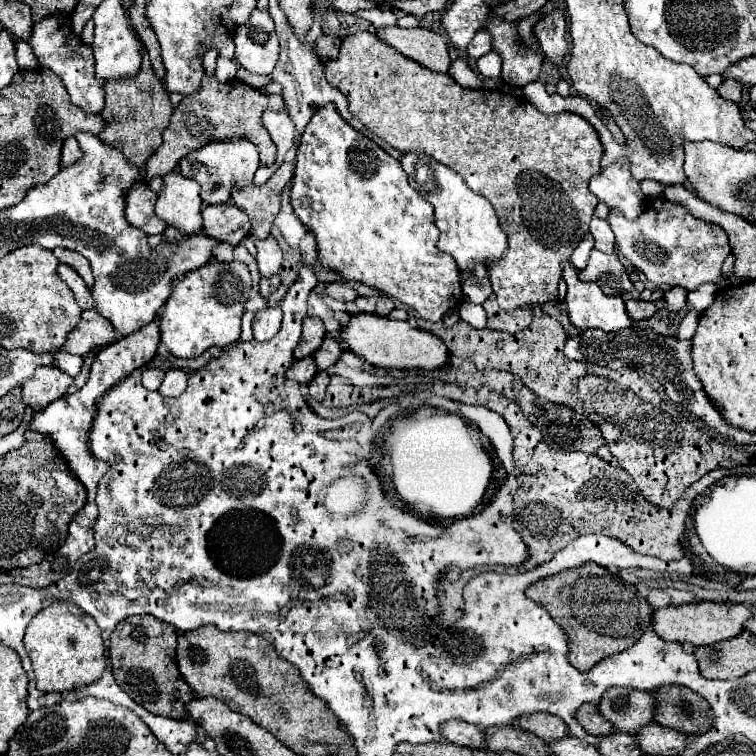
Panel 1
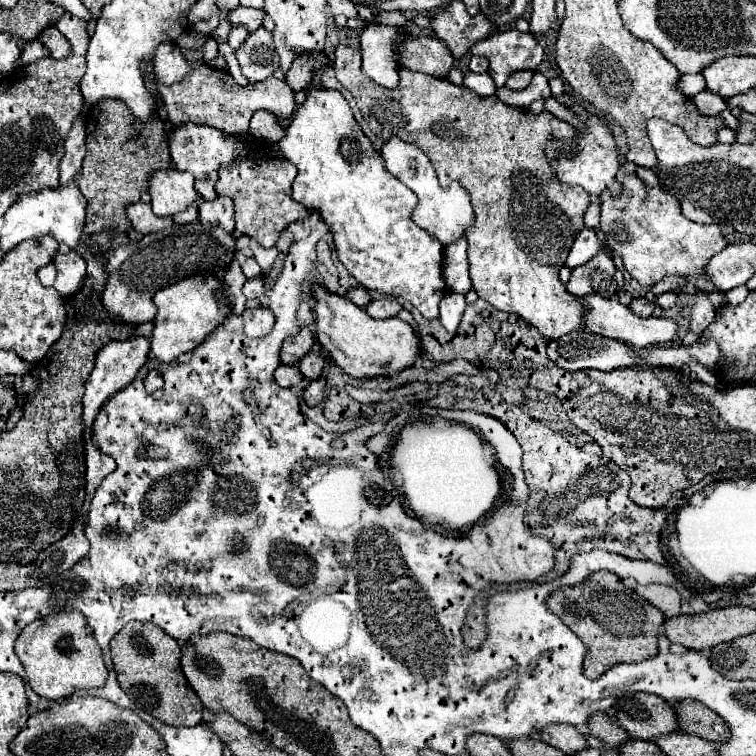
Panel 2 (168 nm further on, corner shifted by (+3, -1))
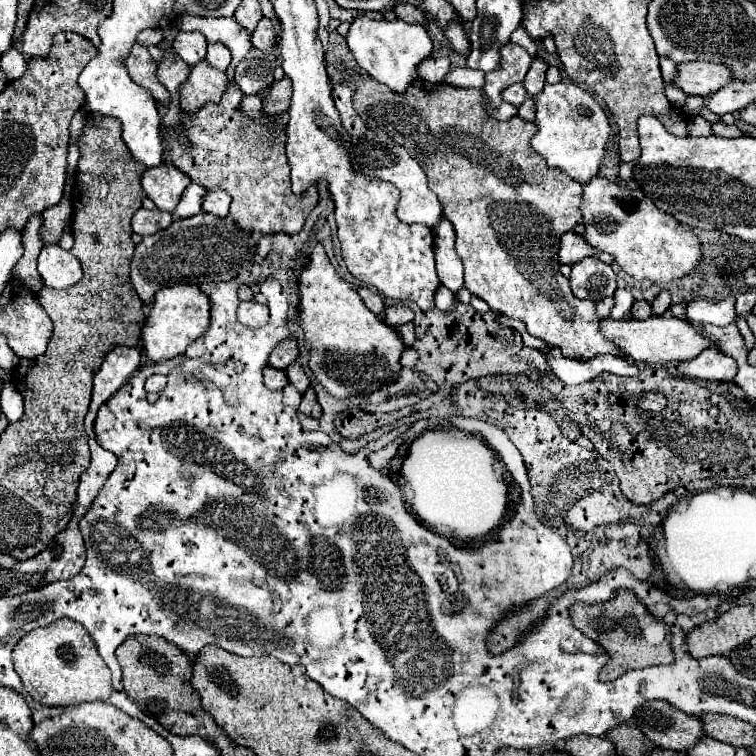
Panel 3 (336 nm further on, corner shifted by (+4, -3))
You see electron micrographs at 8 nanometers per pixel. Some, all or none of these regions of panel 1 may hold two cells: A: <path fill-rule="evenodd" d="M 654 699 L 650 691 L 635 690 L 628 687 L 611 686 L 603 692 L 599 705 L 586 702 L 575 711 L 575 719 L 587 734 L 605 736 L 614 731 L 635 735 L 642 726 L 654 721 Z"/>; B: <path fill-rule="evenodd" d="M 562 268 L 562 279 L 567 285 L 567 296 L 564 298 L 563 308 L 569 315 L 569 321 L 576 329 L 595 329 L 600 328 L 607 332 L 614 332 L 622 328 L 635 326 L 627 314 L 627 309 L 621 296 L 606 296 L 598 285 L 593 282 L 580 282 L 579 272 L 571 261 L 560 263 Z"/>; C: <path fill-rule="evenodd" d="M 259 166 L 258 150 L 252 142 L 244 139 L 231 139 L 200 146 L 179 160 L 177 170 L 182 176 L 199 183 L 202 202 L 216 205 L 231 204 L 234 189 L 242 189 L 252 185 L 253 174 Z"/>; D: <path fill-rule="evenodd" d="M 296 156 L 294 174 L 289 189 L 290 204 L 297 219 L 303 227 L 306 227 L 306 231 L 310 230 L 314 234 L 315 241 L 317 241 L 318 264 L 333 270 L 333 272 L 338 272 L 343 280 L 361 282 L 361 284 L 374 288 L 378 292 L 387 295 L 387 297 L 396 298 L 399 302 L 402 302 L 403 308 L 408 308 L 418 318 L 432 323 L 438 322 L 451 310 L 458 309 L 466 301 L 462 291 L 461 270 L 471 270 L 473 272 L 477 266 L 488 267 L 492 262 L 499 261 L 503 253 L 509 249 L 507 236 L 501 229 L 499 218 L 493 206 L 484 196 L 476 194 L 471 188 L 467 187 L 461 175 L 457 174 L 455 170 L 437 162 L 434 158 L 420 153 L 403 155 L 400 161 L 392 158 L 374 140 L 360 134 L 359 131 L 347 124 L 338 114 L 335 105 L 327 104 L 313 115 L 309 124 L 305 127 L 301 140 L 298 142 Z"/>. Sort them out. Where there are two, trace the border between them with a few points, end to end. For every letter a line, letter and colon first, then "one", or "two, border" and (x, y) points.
A: two, border (597, 705), (597, 710), (611, 724), (614, 730)
B: one
C: one
D: two, border (400, 161), (408, 183), (433, 208), (438, 230), (436, 245), (452, 257), (460, 271)

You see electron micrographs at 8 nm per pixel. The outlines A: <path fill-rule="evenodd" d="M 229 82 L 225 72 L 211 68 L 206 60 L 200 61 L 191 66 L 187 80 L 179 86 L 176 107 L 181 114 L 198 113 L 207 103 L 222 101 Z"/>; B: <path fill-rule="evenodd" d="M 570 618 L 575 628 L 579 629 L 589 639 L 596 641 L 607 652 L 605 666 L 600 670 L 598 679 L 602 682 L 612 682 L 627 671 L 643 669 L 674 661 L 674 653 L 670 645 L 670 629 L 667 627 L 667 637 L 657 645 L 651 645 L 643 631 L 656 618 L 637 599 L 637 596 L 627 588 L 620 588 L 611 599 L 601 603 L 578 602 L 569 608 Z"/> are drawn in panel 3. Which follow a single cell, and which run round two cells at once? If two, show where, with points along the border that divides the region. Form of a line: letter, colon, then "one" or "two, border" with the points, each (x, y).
A: one
B: one

